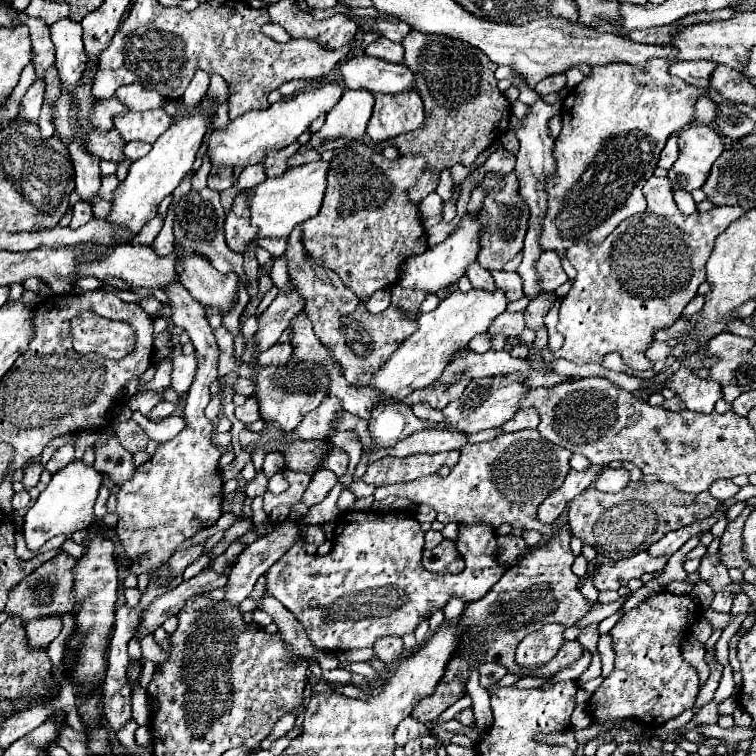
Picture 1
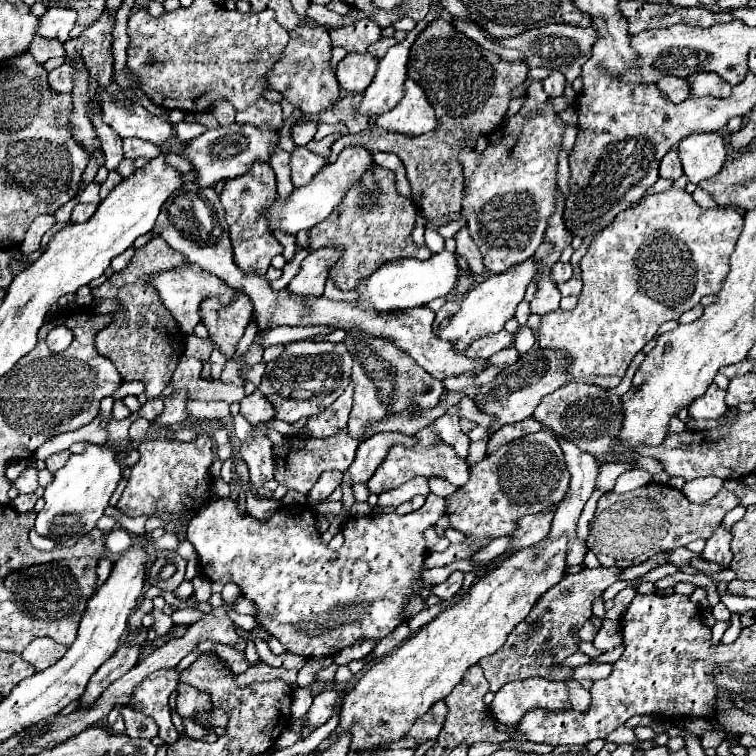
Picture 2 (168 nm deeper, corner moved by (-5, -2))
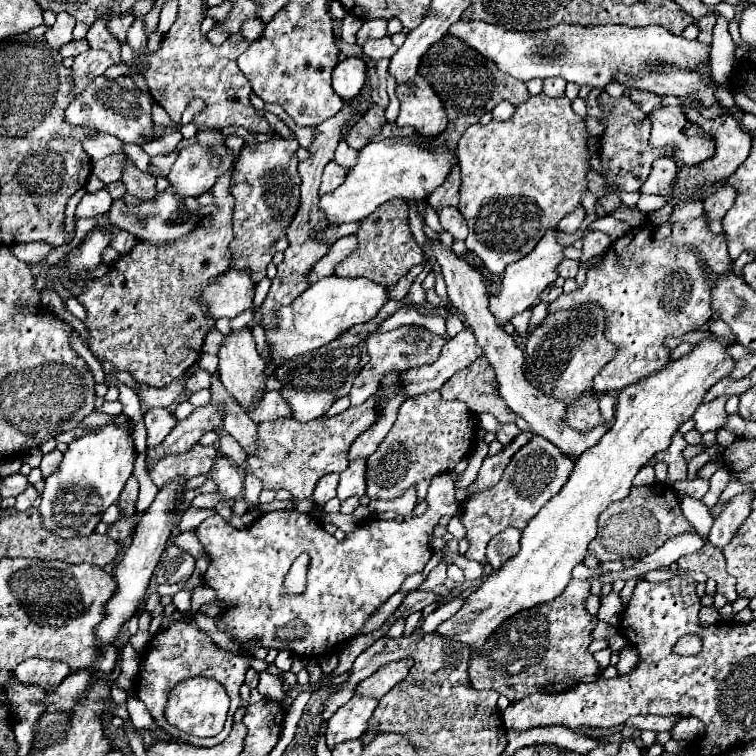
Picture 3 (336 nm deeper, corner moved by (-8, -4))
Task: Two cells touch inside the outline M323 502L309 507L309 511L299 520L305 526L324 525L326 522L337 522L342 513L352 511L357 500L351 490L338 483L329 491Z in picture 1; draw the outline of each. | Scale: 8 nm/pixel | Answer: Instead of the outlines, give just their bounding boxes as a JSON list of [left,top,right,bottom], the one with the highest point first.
[[299,483,346,526],[337,489,357,513]]

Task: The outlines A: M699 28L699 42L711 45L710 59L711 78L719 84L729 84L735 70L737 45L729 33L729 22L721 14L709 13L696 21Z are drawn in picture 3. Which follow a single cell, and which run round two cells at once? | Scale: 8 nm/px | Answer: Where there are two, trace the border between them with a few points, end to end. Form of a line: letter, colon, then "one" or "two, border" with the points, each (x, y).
A: two, border (715, 13), (712, 29), (711, 44)

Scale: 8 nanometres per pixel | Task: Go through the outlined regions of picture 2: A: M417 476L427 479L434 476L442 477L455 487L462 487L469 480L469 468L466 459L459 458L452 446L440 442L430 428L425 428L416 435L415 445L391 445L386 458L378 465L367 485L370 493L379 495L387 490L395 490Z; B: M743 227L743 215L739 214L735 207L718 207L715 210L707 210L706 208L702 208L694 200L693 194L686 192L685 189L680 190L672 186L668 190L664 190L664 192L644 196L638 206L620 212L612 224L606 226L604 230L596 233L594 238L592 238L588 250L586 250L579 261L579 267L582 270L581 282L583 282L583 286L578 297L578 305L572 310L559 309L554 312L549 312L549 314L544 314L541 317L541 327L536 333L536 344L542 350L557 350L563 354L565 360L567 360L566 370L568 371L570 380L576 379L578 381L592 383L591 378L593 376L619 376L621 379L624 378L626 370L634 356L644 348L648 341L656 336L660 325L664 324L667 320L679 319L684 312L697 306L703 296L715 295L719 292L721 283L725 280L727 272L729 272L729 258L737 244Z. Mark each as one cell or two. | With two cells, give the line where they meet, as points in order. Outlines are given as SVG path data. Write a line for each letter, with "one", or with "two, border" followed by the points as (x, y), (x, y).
A: one
B: one

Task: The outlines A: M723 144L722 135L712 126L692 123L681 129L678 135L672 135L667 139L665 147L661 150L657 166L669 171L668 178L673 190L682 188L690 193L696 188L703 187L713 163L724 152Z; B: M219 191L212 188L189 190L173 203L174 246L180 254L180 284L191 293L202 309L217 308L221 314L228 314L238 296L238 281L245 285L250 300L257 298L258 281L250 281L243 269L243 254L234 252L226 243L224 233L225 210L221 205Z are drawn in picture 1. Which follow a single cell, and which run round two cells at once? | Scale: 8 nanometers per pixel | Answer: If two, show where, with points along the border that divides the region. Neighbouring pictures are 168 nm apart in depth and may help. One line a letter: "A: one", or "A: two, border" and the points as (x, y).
A: two, border (678, 135), (678, 156), (669, 170)
B: two, border (177, 251), (179, 250), (186, 254), (197, 254), (219, 271), (233, 272), (240, 278)

